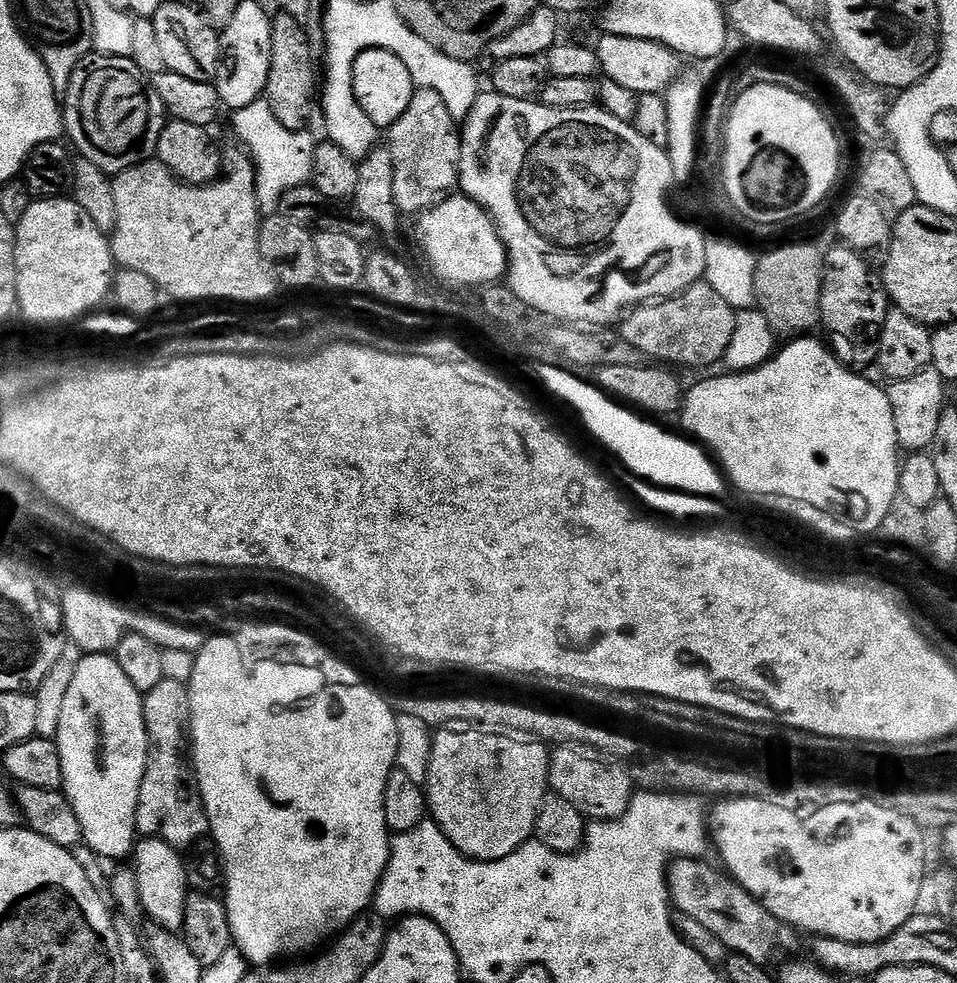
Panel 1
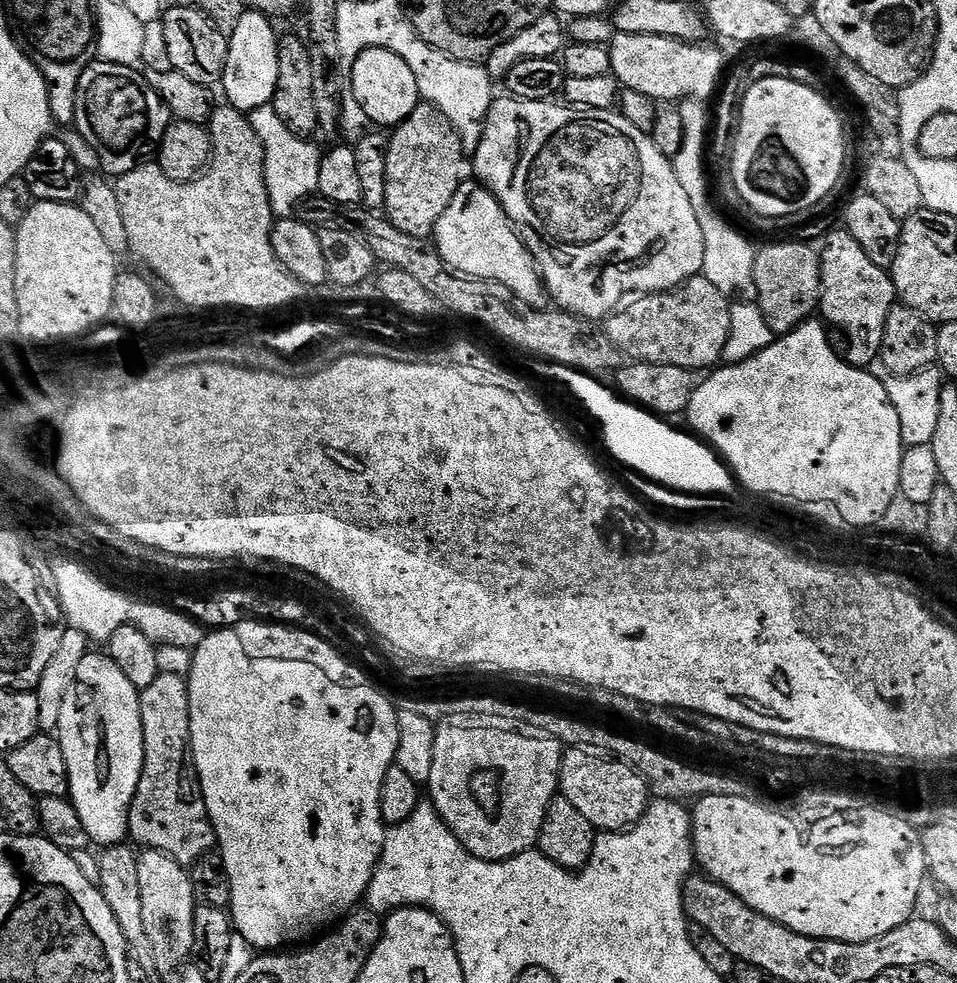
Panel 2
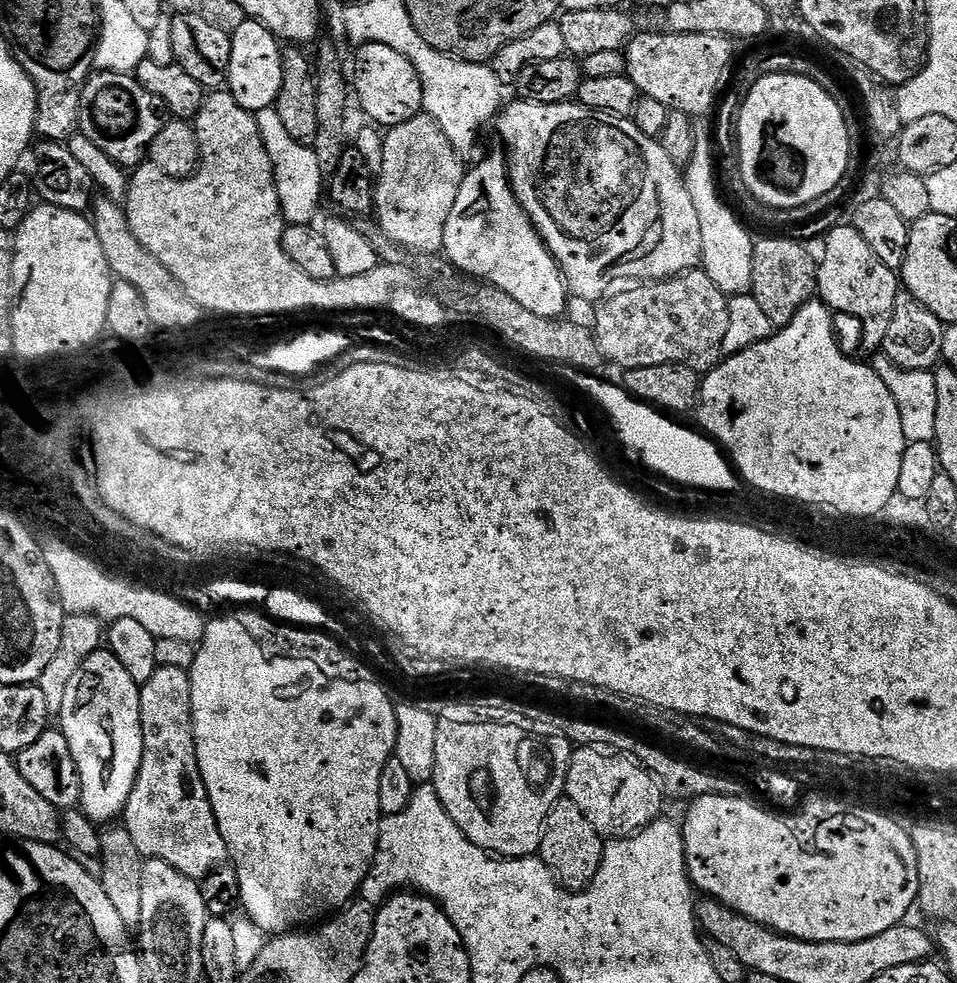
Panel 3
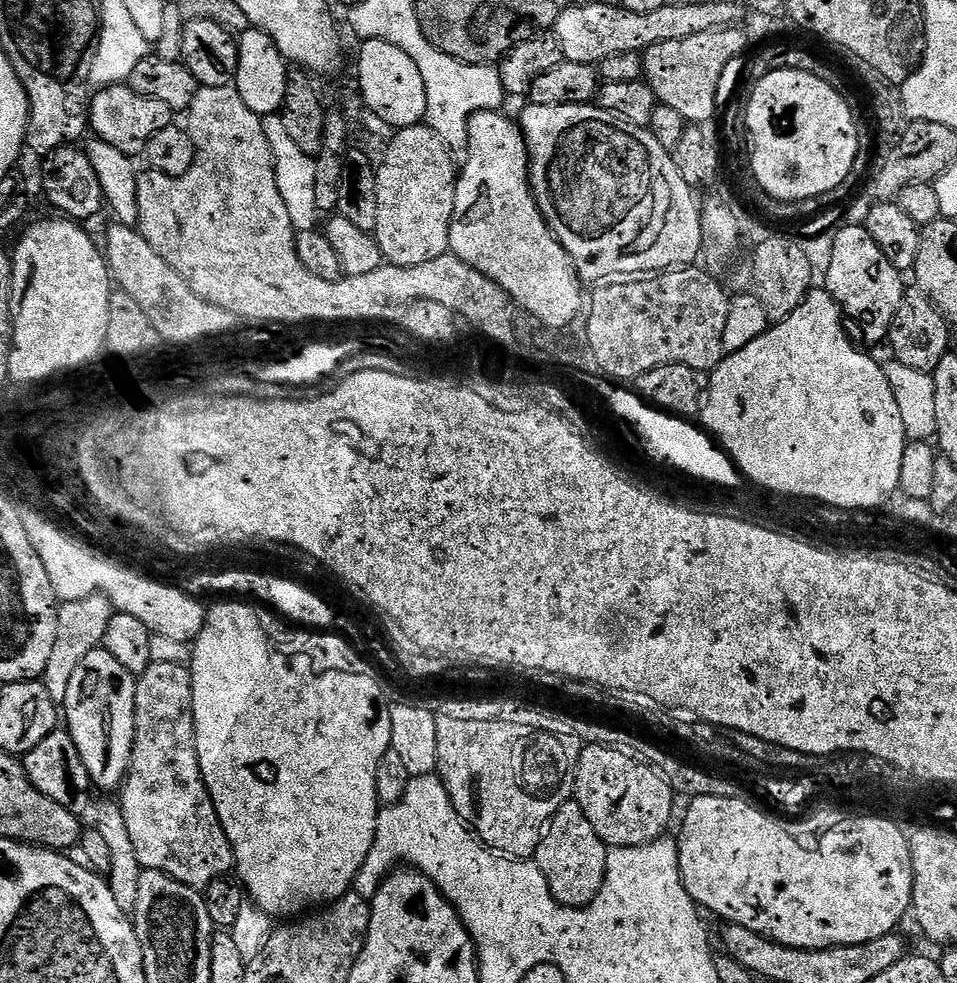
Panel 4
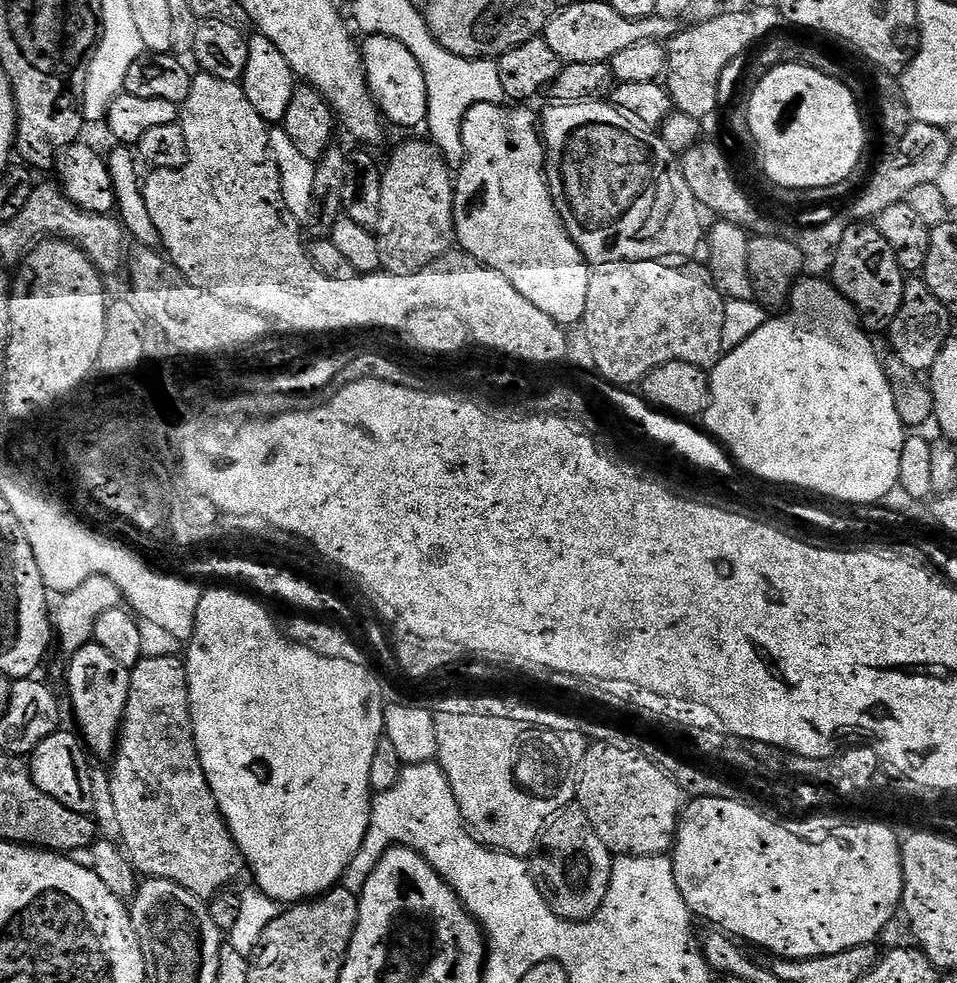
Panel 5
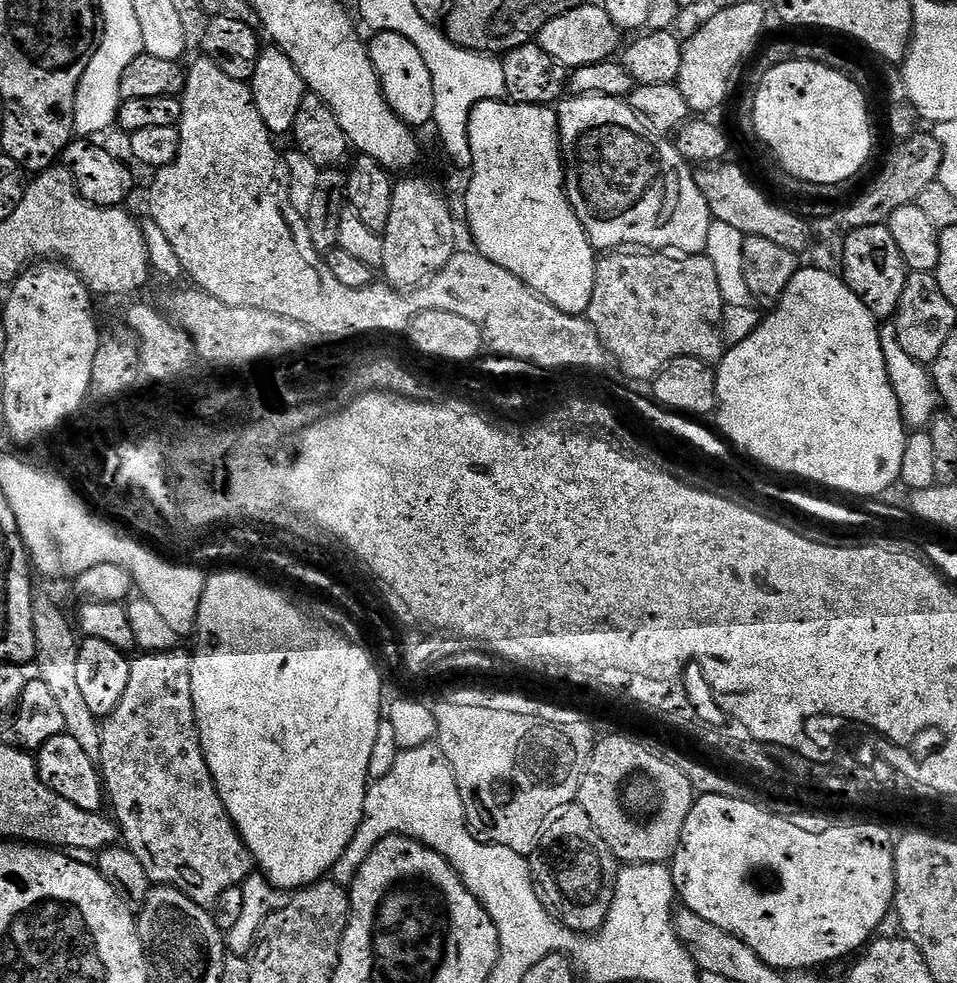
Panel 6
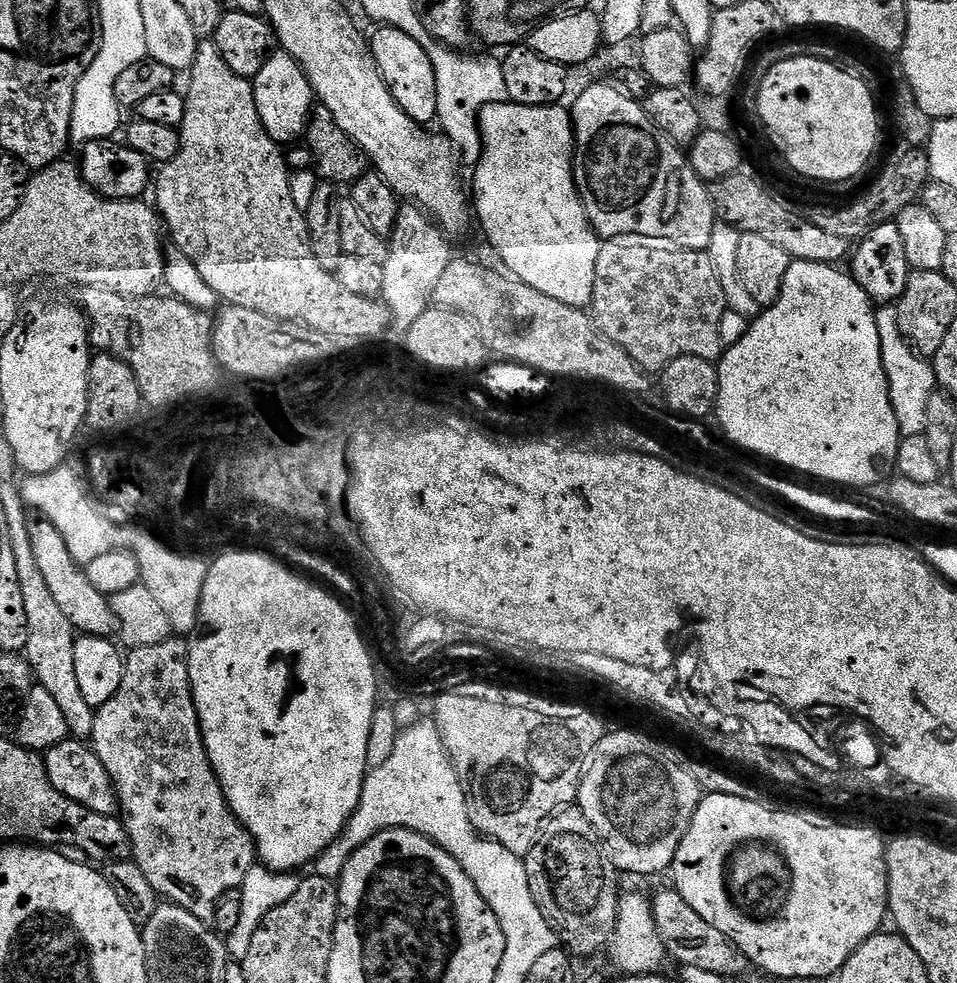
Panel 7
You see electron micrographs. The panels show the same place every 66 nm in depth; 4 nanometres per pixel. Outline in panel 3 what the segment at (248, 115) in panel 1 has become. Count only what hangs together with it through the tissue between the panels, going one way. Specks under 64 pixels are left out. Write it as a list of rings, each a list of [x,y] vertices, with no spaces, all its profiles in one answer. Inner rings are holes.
[[[275,107],[255,113],[258,130],[262,134],[262,142],[266,146],[266,154],[270,154],[270,162],[274,170],[274,182],[280,199],[280,212],[288,224],[312,224],[315,221],[316,207],[320,204],[320,195],[326,192],[326,173],[318,162],[315,147],[303,140],[290,138],[290,133],[278,118]]]

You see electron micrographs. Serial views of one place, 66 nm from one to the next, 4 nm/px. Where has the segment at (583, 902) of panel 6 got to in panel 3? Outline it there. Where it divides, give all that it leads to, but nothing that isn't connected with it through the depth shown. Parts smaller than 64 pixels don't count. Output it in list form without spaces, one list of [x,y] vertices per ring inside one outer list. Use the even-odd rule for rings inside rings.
[[[561,798],[550,810],[544,823],[544,833],[540,835],[539,859],[552,871],[556,883],[569,892],[583,892],[590,886],[594,874],[598,874],[598,866],[602,862],[602,854],[606,840],[586,822],[586,814],[574,806],[574,802]]]

